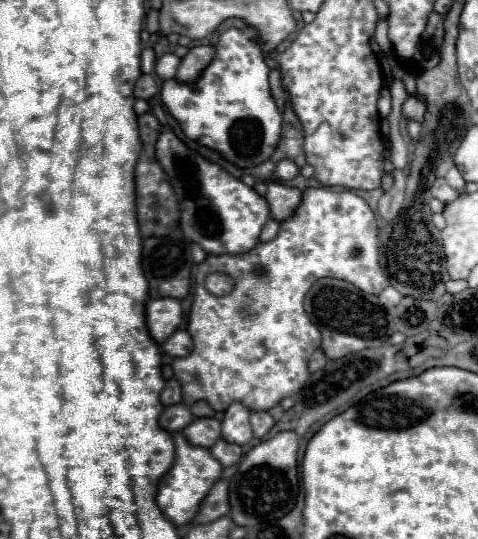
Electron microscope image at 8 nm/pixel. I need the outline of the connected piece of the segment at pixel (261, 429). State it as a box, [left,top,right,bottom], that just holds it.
[251,412,273,438]

